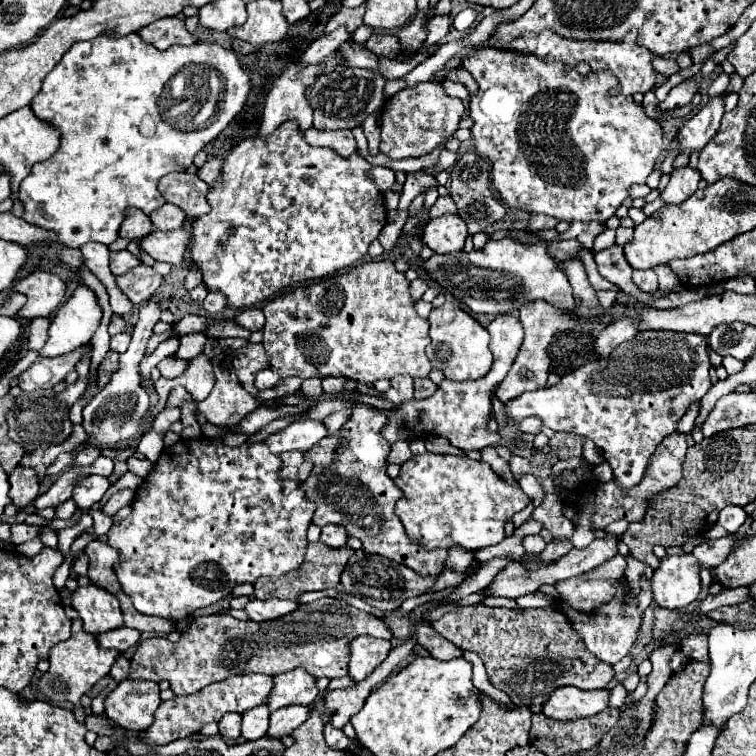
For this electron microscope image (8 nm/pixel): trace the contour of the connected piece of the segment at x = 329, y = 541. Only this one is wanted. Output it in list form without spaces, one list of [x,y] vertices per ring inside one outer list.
[[[325,525],[325,527],[321,529],[319,541],[325,543],[325,545],[329,545],[329,547],[341,547],[341,545],[345,545],[345,541],[347,541],[345,527],[339,527],[339,525]]]

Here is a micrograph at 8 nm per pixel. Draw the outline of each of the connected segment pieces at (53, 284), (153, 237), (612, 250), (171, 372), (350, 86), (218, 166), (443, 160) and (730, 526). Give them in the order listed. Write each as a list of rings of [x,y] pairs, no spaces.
[[[33,271],[25,279],[17,281],[15,291],[27,295],[27,303],[19,311],[23,319],[49,317],[65,299],[65,281],[49,271]]]
[[[181,227],[175,231],[153,231],[145,239],[141,239],[139,245],[155,261],[167,261],[171,265],[179,265],[185,259],[189,243],[191,243],[191,233],[185,227]]]
[[[611,245],[599,253],[595,253],[595,263],[599,267],[599,273],[609,279],[611,283],[623,287],[625,293],[633,293],[641,299],[647,297],[655,297],[655,295],[665,295],[663,291],[655,291],[655,293],[643,293],[637,289],[637,285],[631,279],[631,267],[627,263],[627,259],[623,257],[623,247],[621,245]]]
[[[173,353],[173,355],[165,357],[157,367],[159,367],[159,371],[161,371],[163,377],[173,379],[173,377],[179,377],[179,375],[187,369],[187,361],[185,361],[185,359],[179,359],[179,357]]]
[[[369,69],[333,71],[317,77],[317,81],[307,89],[307,101],[315,113],[313,127],[319,131],[333,129],[353,129],[365,121],[369,113],[375,113],[383,103],[385,79]]]
[[[209,157],[207,163],[197,171],[197,175],[199,175],[199,179],[203,179],[207,185],[213,187],[223,175],[223,161],[217,157]]]
[[[444,148],[440,153],[437,166],[434,169],[425,169],[423,171],[435,177],[441,171],[446,170],[450,166],[454,165],[456,160],[457,160],[456,153]]]
[[[727,505],[721,513],[719,513],[719,521],[717,521],[717,525],[721,525],[723,529],[727,529],[727,531],[737,531],[739,527],[741,527],[741,523],[745,521],[745,517],[747,517],[747,513],[745,513],[745,509],[743,507],[739,507],[739,505]]]

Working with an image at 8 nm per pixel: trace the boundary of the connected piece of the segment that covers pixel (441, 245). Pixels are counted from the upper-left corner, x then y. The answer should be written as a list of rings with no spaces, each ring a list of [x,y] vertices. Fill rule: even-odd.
[[[445,213],[437,219],[431,219],[423,229],[423,241],[435,253],[461,251],[467,239],[467,225],[459,215]]]

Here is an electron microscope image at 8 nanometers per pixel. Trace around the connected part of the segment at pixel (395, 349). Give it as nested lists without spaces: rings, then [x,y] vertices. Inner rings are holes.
[[[365,261],[347,273],[299,285],[293,291],[267,301],[263,307],[267,317],[263,327],[263,347],[271,359],[271,367],[279,369],[283,379],[293,375],[303,379],[343,375],[371,385],[377,379],[393,379],[397,375],[409,375],[413,379],[427,377],[431,371],[425,353],[431,343],[429,323],[415,313],[413,305],[415,301],[409,295],[409,281],[395,269],[393,261]]]

